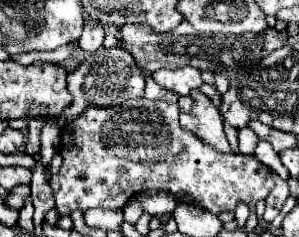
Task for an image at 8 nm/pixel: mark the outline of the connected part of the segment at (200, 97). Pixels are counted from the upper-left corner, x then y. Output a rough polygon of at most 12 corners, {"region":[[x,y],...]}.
{"region":[[200,90],[190,96],[192,114],[180,112],[180,126],[222,152],[232,148],[222,116]]}

